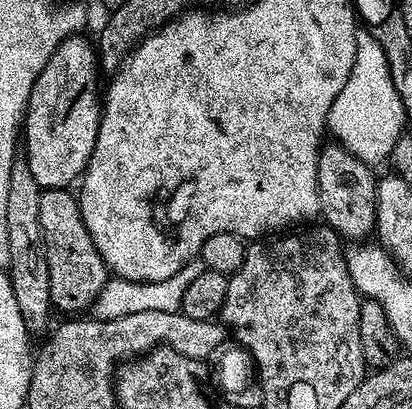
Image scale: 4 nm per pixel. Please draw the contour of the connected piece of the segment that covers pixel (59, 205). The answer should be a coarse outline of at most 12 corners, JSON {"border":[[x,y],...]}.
{"border":[[41,190],[53,308],[87,312],[110,272],[79,198]]}

